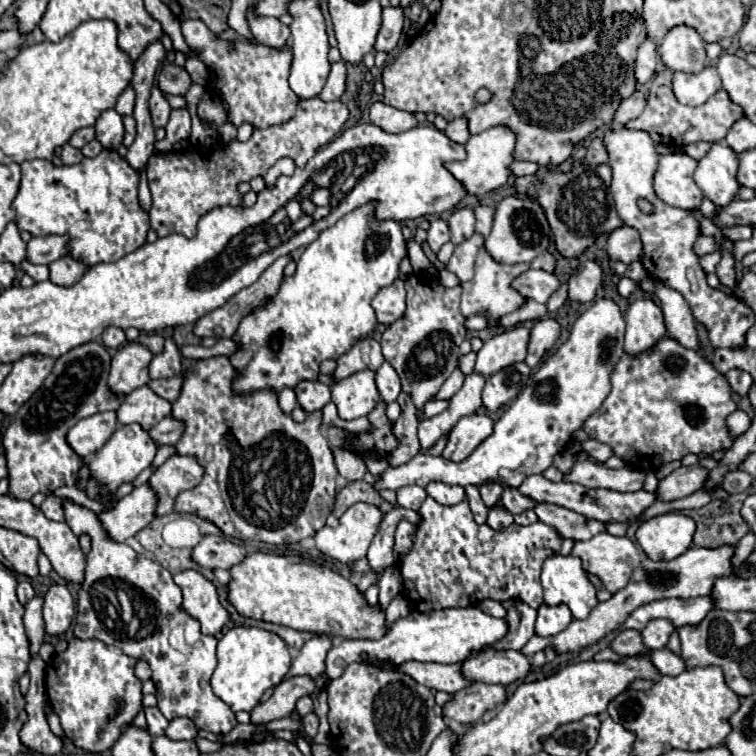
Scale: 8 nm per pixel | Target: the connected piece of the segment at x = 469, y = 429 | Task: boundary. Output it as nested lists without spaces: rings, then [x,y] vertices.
[[[472,413],[464,415],[450,431],[448,445],[442,453],[444,459],[450,461],[462,461],[466,459],[488,435],[492,435],[494,419],[490,419],[484,413]]]

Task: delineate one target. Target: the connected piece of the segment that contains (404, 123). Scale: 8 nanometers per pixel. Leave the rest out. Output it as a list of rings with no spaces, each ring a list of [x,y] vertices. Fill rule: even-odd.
[[[382,101],[372,103],[370,121],[376,127],[380,127],[382,131],[388,131],[388,133],[402,133],[402,131],[408,131],[408,129],[416,127],[414,113],[390,107],[390,105],[382,103]]]

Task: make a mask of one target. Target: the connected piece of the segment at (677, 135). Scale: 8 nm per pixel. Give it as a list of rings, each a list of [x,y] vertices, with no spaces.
[[[664,69],[662,73],[658,73],[652,79],[650,85],[650,95],[648,95],[648,103],[642,111],[640,117],[636,117],[634,121],[628,121],[626,127],[630,129],[644,129],[650,133],[650,137],[656,143],[664,143],[664,145],[672,145],[672,147],[682,147],[688,143],[696,143],[696,141],[720,141],[726,137],[728,129],[732,127],[734,121],[738,121],[740,117],[744,117],[744,111],[740,105],[732,103],[732,99],[728,99],[726,91],[718,91],[716,95],[712,95],[706,103],[698,105],[698,107],[688,107],[678,103],[674,91],[672,91],[672,71]]]

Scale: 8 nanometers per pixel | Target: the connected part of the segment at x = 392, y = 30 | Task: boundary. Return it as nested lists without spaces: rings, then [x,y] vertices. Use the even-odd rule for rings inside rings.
[[[392,5],[382,9],[382,27],[378,31],[374,49],[376,51],[392,51],[400,41],[402,29],[404,29],[404,9],[392,7]]]

